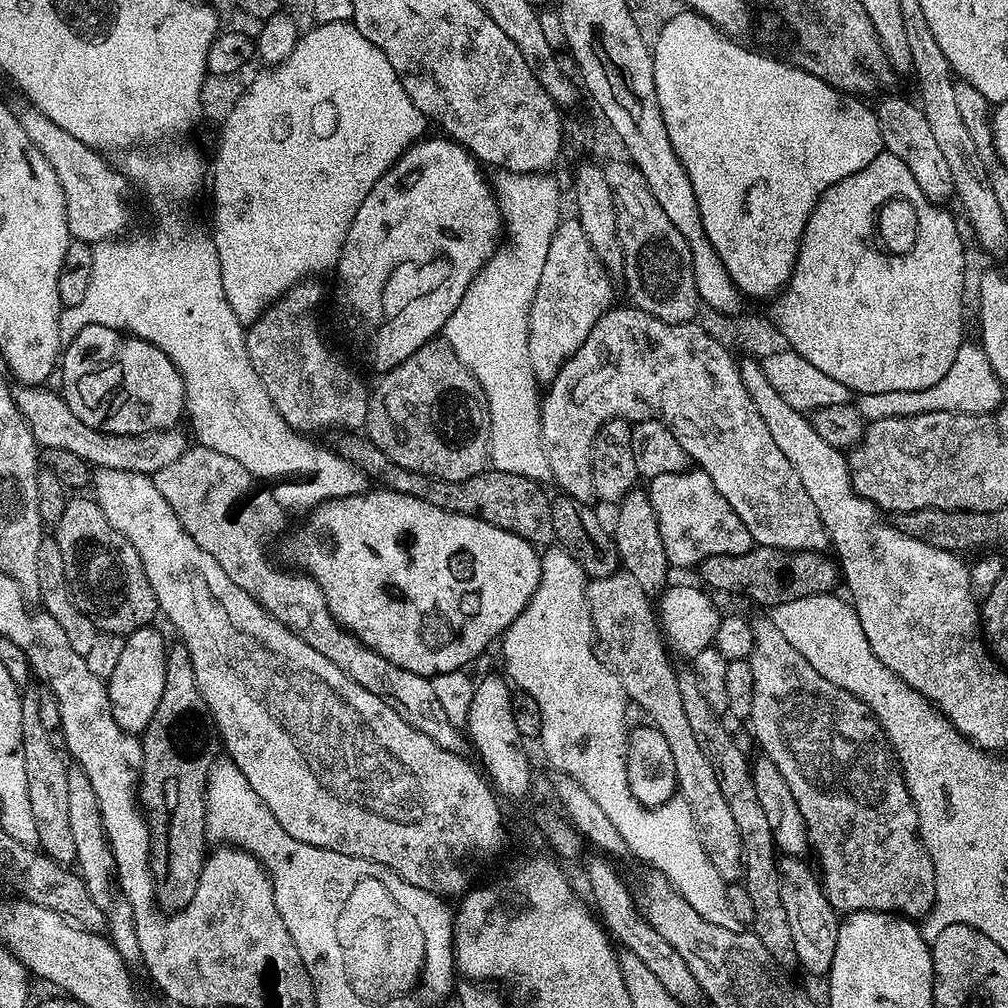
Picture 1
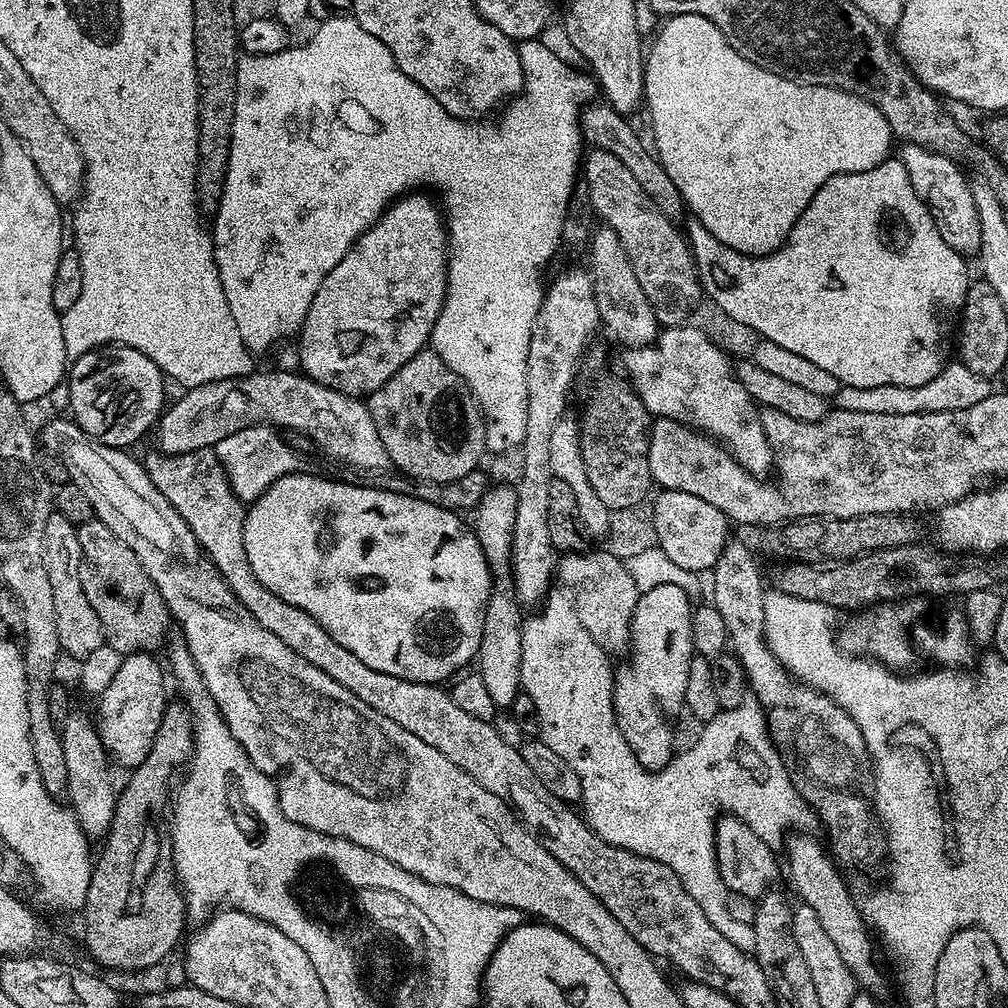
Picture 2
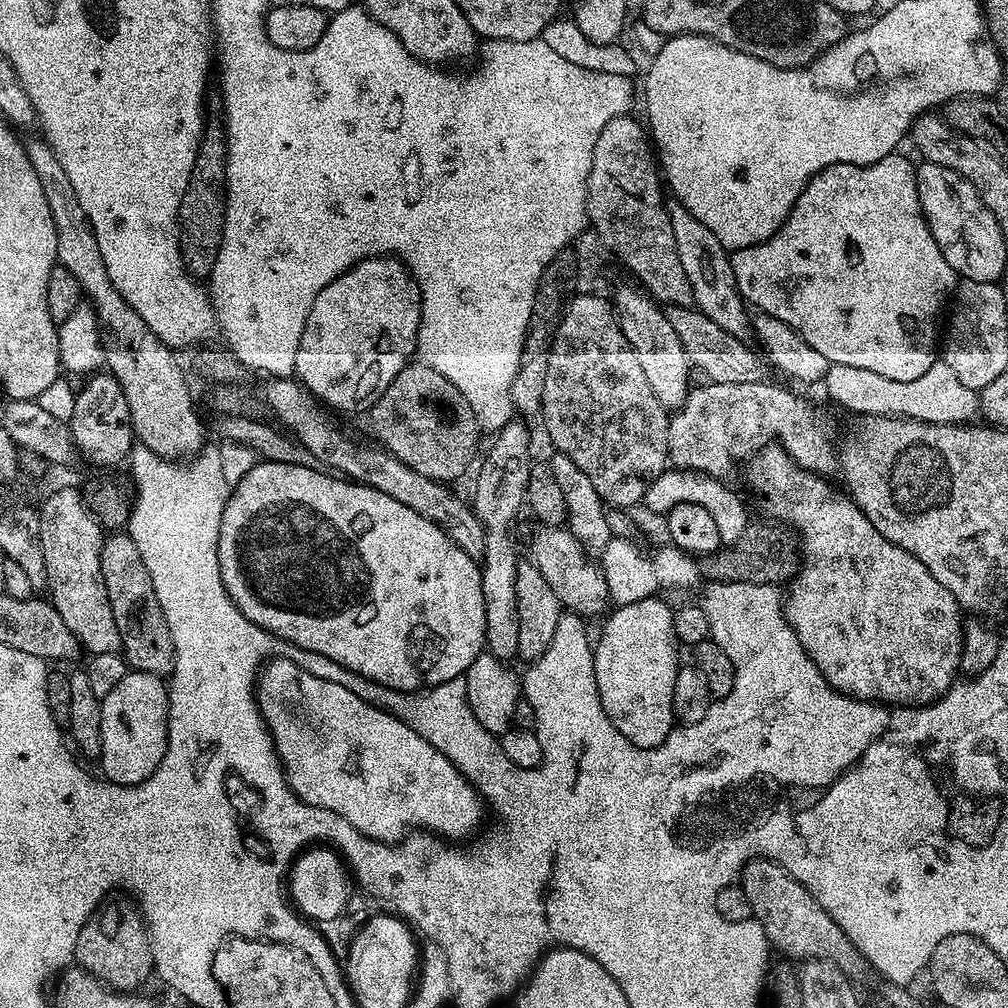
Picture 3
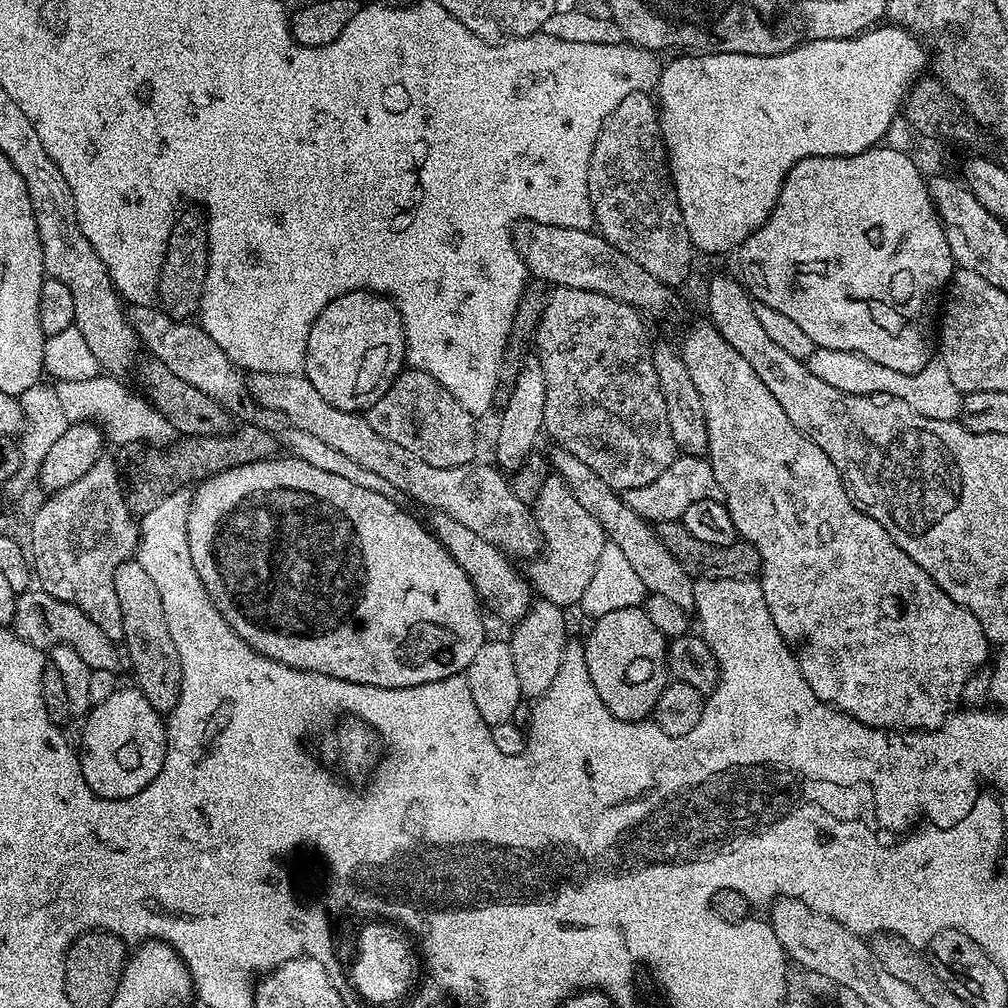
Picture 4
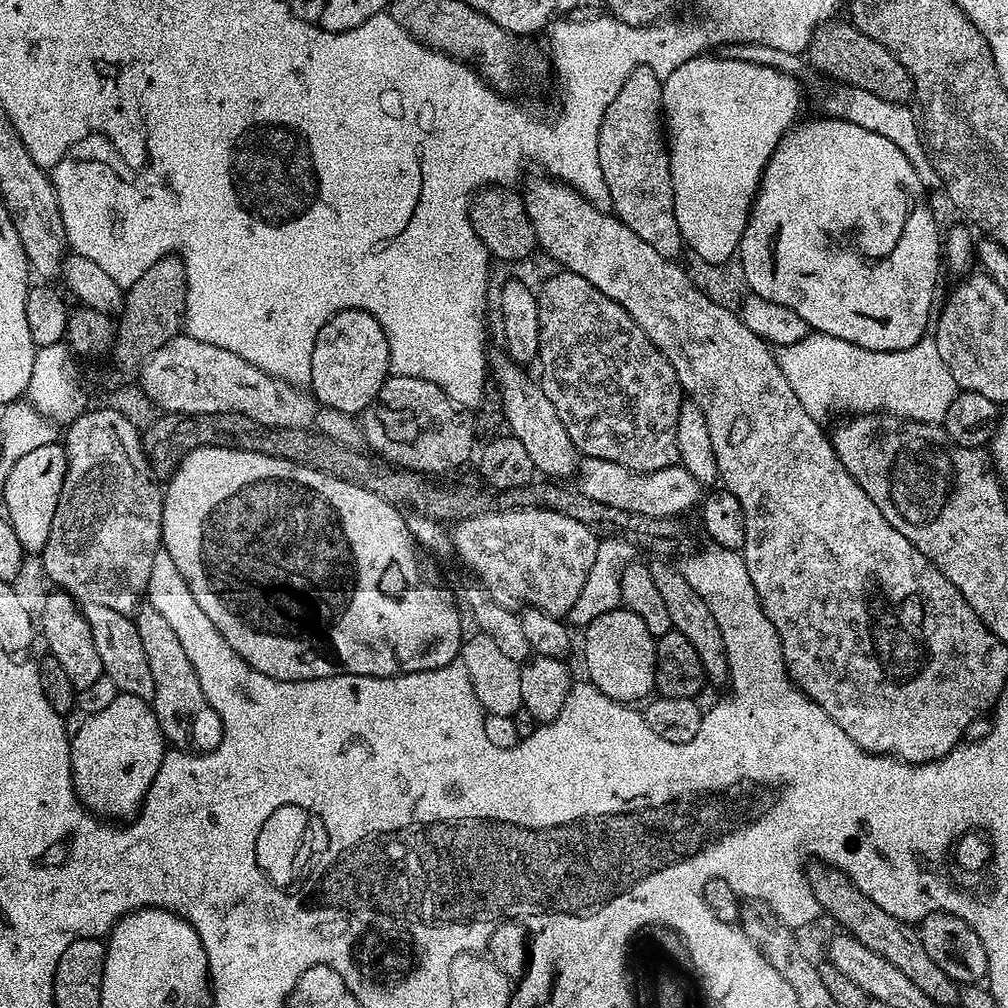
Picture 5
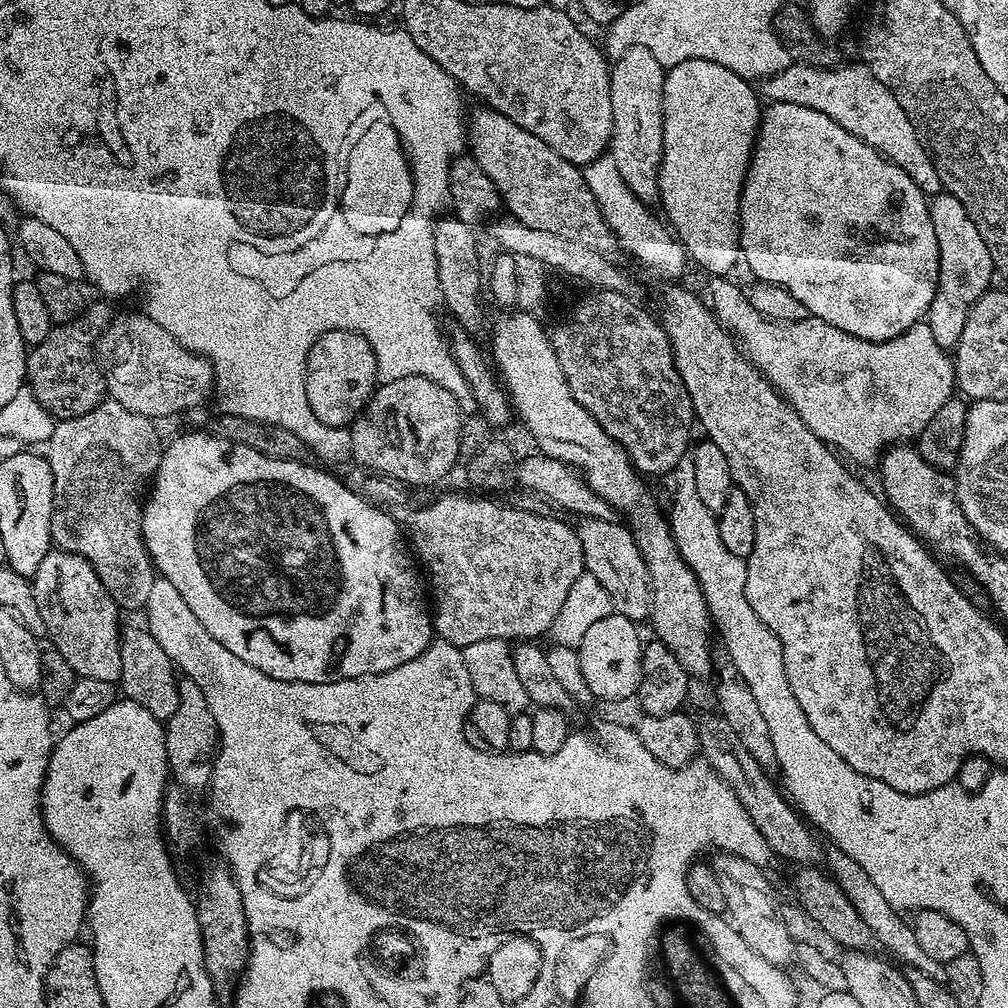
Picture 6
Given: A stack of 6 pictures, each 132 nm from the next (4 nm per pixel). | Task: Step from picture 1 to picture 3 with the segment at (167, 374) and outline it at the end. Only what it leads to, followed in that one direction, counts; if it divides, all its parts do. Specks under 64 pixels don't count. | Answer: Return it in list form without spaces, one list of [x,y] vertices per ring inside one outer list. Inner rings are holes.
[[[92,374],[88,385],[77,391],[74,414],[70,421],[72,441],[79,455],[96,464],[120,464],[129,459],[134,447],[134,433],[130,422],[130,406],[122,394],[122,386],[110,374]]]

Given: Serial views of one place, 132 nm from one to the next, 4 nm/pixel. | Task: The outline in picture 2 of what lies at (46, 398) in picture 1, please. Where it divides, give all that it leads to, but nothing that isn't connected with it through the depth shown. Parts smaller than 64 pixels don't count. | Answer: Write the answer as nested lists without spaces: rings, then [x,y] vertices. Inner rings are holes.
[[[275,370],[276,372],[253,371],[247,376],[237,376],[234,380],[206,382],[197,388],[187,389],[176,401],[165,407],[154,428],[155,447],[166,456],[177,456],[187,452],[197,452],[203,448],[215,449],[222,438],[238,434],[238,430],[253,428],[256,424],[272,425],[288,432],[301,432],[310,438],[317,449],[321,448],[328,456],[341,460],[348,468],[358,468],[361,472],[383,472],[390,461],[382,438],[378,438],[378,426],[370,414],[367,403],[355,396],[347,396],[338,390],[316,384],[313,380],[296,370]]]

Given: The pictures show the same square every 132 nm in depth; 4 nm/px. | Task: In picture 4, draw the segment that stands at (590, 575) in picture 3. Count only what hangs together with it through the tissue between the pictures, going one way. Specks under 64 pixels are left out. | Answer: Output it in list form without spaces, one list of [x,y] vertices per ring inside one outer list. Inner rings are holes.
[[[257,372],[247,381],[247,386],[252,399],[265,412],[278,412],[291,427],[314,434],[314,438],[322,438],[326,446],[334,446],[334,450],[347,454],[353,462],[358,462],[358,466],[398,486],[409,501],[416,503],[417,500],[425,504],[428,510],[445,512],[450,514],[450,518],[458,518],[462,526],[474,530],[474,534],[482,534],[486,542],[509,557],[528,558],[537,551],[542,537],[533,509],[523,504],[518,494],[514,494],[509,477],[499,467],[479,462],[445,468],[430,466],[430,462],[422,462],[422,458],[414,458],[410,450],[398,446],[398,442],[382,438],[382,434],[378,434],[378,430],[374,430],[361,413],[330,406],[330,402],[326,402],[326,398],[314,390],[303,374]]]

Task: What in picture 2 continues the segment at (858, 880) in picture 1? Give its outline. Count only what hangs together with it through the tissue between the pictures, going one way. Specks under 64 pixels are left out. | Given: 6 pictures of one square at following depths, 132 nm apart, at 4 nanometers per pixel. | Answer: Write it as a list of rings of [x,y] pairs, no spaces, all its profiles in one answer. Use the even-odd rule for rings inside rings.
[[[729,539],[728,545],[720,555],[718,570],[713,571],[711,576],[711,603],[715,604],[718,614],[726,618],[731,651],[746,670],[748,686],[754,700],[756,696],[755,703],[764,709],[764,714],[768,718],[768,732],[776,749],[780,751],[790,782],[798,790],[800,797],[808,803],[815,819],[817,821],[820,819],[820,824],[828,835],[826,844],[831,855],[845,869],[870,867],[879,856],[881,859],[886,848],[886,836],[874,815],[874,805],[870,799],[872,759],[868,753],[866,738],[862,738],[862,730],[854,722],[854,718],[846,710],[842,710],[842,706],[835,704],[826,693],[804,687],[796,677],[786,671],[770,650],[768,643],[764,641],[766,580],[765,577],[764,580],[760,577],[760,568],[752,561],[751,550],[740,540]]]

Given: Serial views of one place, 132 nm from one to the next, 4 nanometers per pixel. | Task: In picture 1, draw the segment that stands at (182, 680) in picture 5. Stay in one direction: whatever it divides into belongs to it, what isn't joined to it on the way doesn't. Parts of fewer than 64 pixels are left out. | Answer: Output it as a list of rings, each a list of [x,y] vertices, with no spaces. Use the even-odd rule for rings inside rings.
[[[95,499],[72,500],[64,505],[62,516],[54,525],[54,538],[58,542],[58,550],[62,550],[62,566],[66,566],[66,582],[72,592],[72,600],[95,622],[100,632],[113,632],[119,636],[129,636],[134,630],[147,628],[158,616],[156,595],[150,586],[150,578],[146,578],[142,558],[138,558],[138,550],[130,546],[128,539],[106,518],[106,514],[100,509]]]

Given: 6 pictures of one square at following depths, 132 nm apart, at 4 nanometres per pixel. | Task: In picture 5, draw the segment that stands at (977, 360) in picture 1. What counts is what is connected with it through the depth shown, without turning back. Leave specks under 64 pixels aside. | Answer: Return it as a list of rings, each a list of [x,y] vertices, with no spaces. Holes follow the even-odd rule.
[[[809,331],[802,342],[779,349],[776,361],[782,374],[786,374],[786,382],[790,382],[790,390],[798,394],[798,402],[802,402],[806,414],[821,422],[827,421],[827,416],[844,418],[849,414],[887,414],[923,424],[940,424],[946,418],[946,410],[950,410],[950,402],[954,402],[958,391],[954,374],[946,370],[946,362],[942,362],[942,354],[938,354],[938,346],[932,338],[919,340],[906,350],[879,352],[854,346],[854,342],[842,342],[842,338],[834,338],[830,334]]]

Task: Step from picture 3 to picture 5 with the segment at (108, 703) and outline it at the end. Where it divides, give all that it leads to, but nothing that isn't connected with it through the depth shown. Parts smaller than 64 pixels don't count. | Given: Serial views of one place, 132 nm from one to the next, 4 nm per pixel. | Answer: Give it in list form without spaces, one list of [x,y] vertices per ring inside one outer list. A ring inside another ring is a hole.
[[[121,692],[114,698],[114,702],[110,702],[110,706],[98,710],[98,714],[84,718],[80,729],[71,733],[70,743],[72,785],[80,803],[97,817],[107,818],[112,822],[135,817],[154,782],[154,774],[158,774],[158,766],[162,766],[166,751],[166,741],[158,726],[158,718],[152,713],[151,703],[134,694]]]

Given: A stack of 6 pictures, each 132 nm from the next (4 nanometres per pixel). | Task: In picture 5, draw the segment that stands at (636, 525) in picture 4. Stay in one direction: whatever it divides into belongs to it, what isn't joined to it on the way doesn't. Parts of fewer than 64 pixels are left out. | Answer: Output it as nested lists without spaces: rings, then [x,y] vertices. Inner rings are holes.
[[[489,351],[488,367],[491,379],[500,388],[506,428],[511,435],[526,446],[530,454],[530,462],[534,462],[537,473],[544,478],[575,477],[578,472],[578,453],[574,442],[570,442],[570,434],[566,434],[566,426],[558,418],[558,410],[550,406],[550,398],[540,389],[539,383],[527,376],[525,369],[515,360],[508,357],[507,351]],[[656,562],[651,565],[654,586],[662,594],[666,602],[666,611],[670,613],[670,622],[675,631],[682,633],[694,646],[698,658],[702,661],[704,674],[709,685],[729,683],[728,659],[726,658],[726,642],[722,642],[722,630],[718,630],[718,622],[714,622],[714,614],[710,614],[710,606],[698,595],[698,590],[686,582],[686,578],[668,562]]]

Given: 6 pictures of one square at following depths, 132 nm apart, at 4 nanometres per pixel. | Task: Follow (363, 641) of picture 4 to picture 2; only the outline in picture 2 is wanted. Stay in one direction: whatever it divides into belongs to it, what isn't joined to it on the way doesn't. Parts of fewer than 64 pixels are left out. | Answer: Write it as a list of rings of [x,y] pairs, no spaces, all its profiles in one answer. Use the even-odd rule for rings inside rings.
[[[297,470],[271,484],[258,499],[251,501],[244,514],[244,545],[250,570],[254,570],[258,582],[262,582],[262,586],[266,586],[270,594],[282,598],[282,602],[290,602],[290,606],[298,606],[298,610],[306,610],[306,614],[310,614],[310,618],[314,618],[318,626],[322,626],[322,630],[326,630],[326,634],[334,638],[334,642],[346,646],[350,654],[362,658],[362,662],[366,662],[366,666],[372,667],[373,670],[382,670],[382,674],[394,674],[394,678],[406,678],[410,682],[437,686],[443,685],[443,680],[451,681],[467,669],[464,667],[471,660],[473,663],[480,655],[486,606],[493,592],[493,575],[488,569],[488,559],[475,531],[469,525],[467,528],[457,513],[426,502],[421,496],[403,496],[340,480],[327,480],[324,476]]]

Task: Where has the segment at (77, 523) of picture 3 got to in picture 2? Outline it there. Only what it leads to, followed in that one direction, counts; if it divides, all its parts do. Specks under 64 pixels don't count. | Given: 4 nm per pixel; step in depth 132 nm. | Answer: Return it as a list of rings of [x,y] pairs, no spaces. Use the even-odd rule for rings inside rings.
[[[53,511],[46,522],[44,535],[44,565],[50,577],[50,590],[54,593],[54,610],[58,617],[58,642],[60,651],[65,657],[73,656],[76,662],[86,658],[98,650],[106,641],[104,627],[98,622],[98,614],[86,602],[86,594],[82,594],[80,585],[80,543],[76,537],[77,525],[72,524],[61,512]]]

